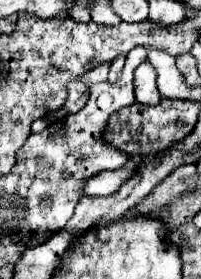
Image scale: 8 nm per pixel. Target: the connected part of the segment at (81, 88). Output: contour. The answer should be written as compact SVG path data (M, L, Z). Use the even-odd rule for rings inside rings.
M80 77L74 79L74 83L70 83L68 101L64 109L68 109L68 113L78 113L86 105L86 95L88 95L88 87L80 81Z

